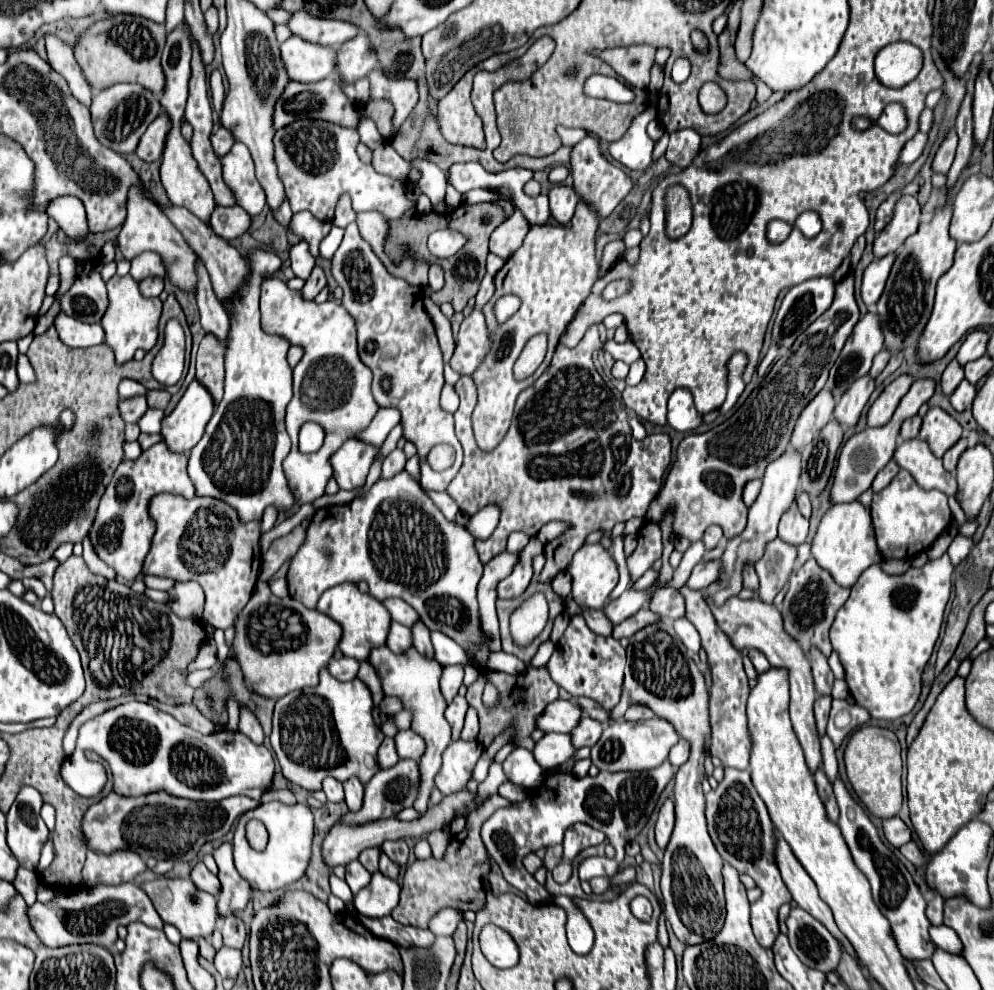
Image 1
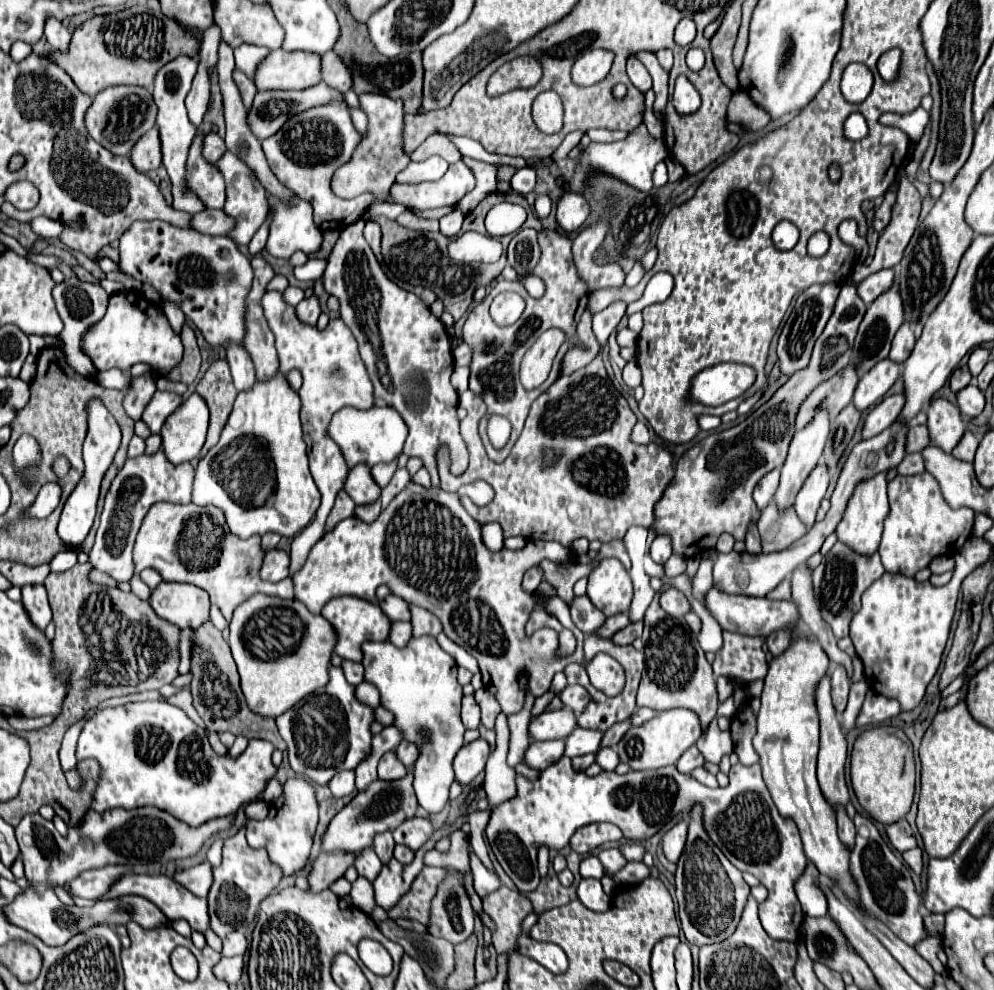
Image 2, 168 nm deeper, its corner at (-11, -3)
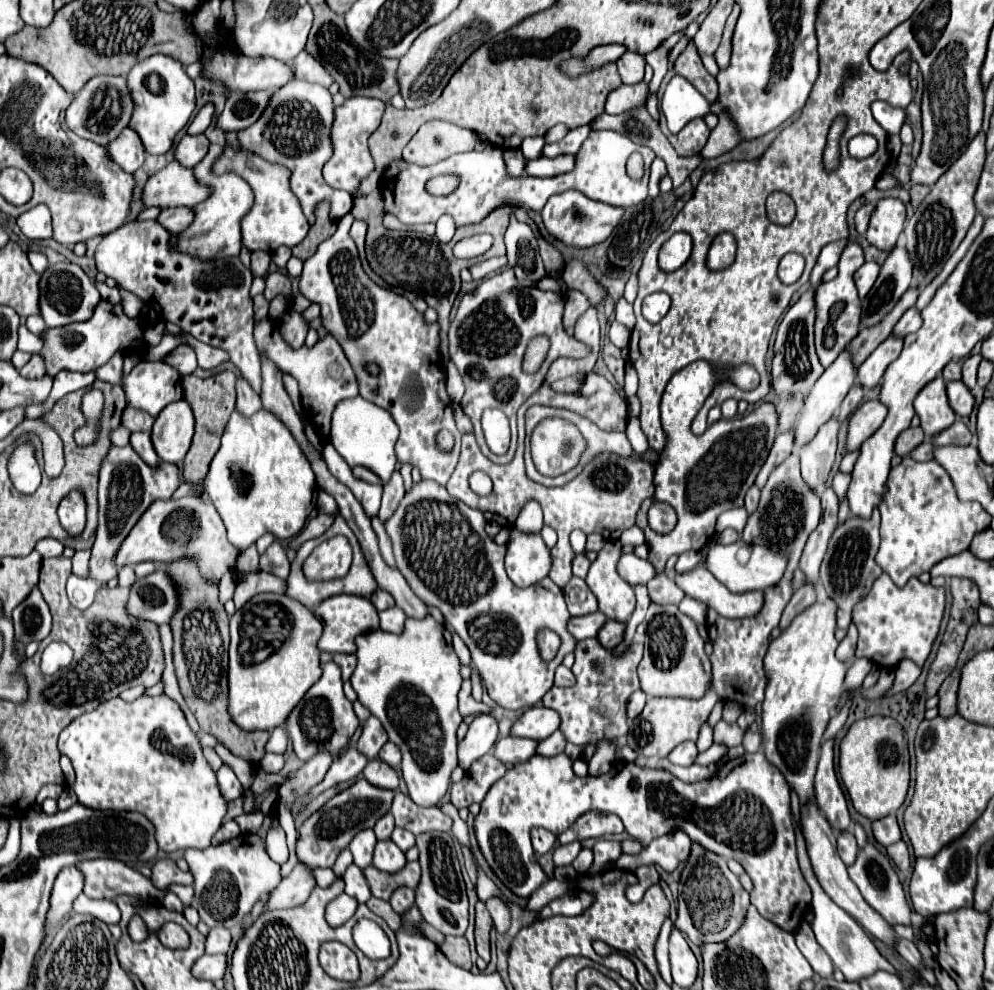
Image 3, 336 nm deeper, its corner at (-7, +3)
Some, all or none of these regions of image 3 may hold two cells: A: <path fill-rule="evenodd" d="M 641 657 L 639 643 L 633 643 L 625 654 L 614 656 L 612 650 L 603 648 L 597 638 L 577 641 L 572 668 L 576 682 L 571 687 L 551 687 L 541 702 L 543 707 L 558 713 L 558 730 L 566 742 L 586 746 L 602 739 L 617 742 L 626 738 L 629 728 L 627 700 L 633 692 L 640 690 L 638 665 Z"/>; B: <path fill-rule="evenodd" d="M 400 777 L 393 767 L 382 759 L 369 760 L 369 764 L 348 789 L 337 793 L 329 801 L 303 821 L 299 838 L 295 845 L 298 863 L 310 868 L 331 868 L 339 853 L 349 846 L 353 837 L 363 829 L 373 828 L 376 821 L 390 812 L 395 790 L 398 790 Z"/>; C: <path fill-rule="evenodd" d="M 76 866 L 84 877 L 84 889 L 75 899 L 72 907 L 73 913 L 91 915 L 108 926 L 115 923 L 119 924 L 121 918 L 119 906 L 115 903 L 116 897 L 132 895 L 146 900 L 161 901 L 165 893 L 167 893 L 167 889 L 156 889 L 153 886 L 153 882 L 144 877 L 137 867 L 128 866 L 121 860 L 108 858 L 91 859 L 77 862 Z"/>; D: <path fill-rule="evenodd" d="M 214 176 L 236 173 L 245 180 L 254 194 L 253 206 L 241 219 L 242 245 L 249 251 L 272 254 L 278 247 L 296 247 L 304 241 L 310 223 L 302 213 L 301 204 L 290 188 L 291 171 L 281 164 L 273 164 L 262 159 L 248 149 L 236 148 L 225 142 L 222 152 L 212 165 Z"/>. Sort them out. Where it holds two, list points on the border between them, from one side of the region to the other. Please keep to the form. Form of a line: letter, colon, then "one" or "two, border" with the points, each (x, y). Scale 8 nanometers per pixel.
A: one
B: two, border (361, 777), (379, 788), (392, 789), (394, 791)
C: two, border (82, 892), (93, 898), (114, 900)
D: one

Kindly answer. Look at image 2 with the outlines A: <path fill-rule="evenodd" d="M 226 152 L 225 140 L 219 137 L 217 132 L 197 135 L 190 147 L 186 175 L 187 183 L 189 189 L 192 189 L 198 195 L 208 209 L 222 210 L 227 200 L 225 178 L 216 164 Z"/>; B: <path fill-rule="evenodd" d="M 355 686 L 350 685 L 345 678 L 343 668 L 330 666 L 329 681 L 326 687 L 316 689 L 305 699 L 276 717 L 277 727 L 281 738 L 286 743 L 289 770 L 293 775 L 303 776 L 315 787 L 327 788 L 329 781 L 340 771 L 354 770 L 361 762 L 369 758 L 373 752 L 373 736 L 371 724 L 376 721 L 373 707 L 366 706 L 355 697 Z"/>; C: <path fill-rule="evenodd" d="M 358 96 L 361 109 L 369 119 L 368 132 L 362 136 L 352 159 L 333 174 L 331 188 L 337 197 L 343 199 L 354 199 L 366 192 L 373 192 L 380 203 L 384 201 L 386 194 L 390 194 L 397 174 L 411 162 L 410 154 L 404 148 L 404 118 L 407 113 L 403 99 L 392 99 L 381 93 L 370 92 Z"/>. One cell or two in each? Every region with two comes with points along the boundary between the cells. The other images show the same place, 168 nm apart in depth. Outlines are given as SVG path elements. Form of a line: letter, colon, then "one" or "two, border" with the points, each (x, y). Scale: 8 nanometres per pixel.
A: two, border (208, 134), (204, 137), (201, 153), (210, 162), (215, 164)
B: one
C: one

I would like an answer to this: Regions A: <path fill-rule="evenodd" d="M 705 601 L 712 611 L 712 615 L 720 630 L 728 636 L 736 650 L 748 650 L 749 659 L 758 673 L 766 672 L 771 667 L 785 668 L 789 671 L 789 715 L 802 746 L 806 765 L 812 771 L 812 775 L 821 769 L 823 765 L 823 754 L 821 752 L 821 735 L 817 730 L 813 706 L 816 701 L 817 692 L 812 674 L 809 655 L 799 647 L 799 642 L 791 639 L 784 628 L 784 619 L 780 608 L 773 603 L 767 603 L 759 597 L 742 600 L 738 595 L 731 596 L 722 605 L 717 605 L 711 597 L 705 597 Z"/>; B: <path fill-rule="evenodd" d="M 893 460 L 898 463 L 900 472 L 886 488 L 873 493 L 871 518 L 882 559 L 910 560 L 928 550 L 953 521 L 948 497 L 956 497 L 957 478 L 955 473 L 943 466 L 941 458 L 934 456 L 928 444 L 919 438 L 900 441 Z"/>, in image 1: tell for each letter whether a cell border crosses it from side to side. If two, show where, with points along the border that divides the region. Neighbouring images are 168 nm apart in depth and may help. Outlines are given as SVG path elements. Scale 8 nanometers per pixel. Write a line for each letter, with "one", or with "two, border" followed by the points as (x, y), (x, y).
A: two, border (747, 649), (755, 648), (761, 651), (771, 666)
B: two, border (900, 469), (905, 469), (924, 489), (937, 489), (948, 496)

